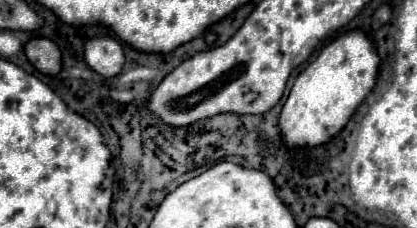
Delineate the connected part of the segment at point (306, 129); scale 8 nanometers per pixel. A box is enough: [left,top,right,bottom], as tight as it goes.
[279,31,379,147]

